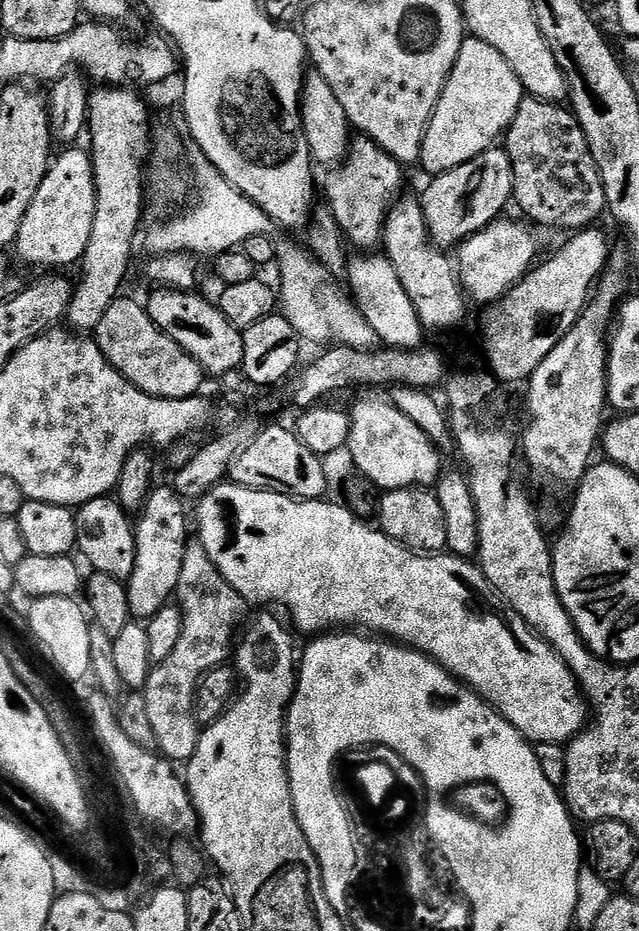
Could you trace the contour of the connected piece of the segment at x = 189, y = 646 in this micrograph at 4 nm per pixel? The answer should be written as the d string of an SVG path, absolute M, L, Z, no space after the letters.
M199 542L189 543L186 558L182 558L182 574L178 577L174 600L184 619L182 634L166 662L149 671L142 691L159 755L169 762L187 762L198 746L202 731L194 714L196 688L207 672L221 667L227 661L224 659L233 655L234 641L246 620L246 602L222 578Z

